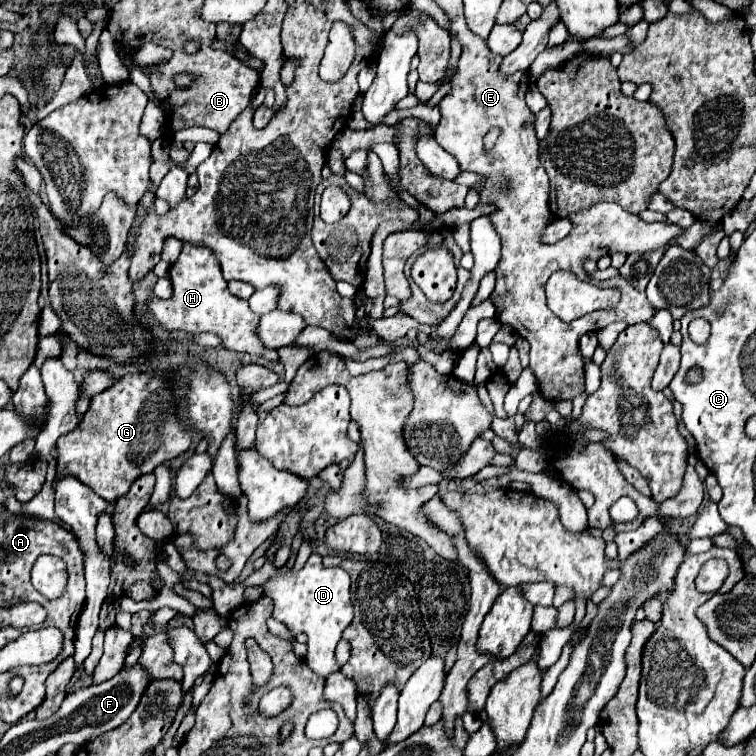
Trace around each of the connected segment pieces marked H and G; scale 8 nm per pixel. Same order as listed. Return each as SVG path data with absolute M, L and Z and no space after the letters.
M182 242L182 252L178 254L176 262L170 266L168 278L172 282L172 296L170 298L156 298L150 296L146 300L148 314L152 320L164 330L186 330L186 332L214 332L220 336L222 346L228 350L260 354L268 360L278 360L278 352L264 350L260 340L256 338L256 322L258 314L248 308L246 300L234 298L228 288L226 280L220 270L220 262L216 254L204 246L194 242Z
M178 368L126 374L110 390L104 390L102 394L94 396L78 426L58 438L58 474L74 476L82 484L90 486L104 500L116 502L128 492L128 488L138 476L148 474L158 464L170 462L182 452L186 452L192 444L192 430L182 426L178 418L178 404L172 386L172 378L176 372Z

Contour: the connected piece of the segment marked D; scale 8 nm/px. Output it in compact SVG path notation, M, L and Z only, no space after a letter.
M312 554L300 572L282 572L264 584L264 594L274 602L274 618L288 626L288 630L298 636L304 632L308 636L308 666L322 678L336 672L334 648L342 638L344 628L352 622L350 604L350 576L342 568L324 568L322 558Z

